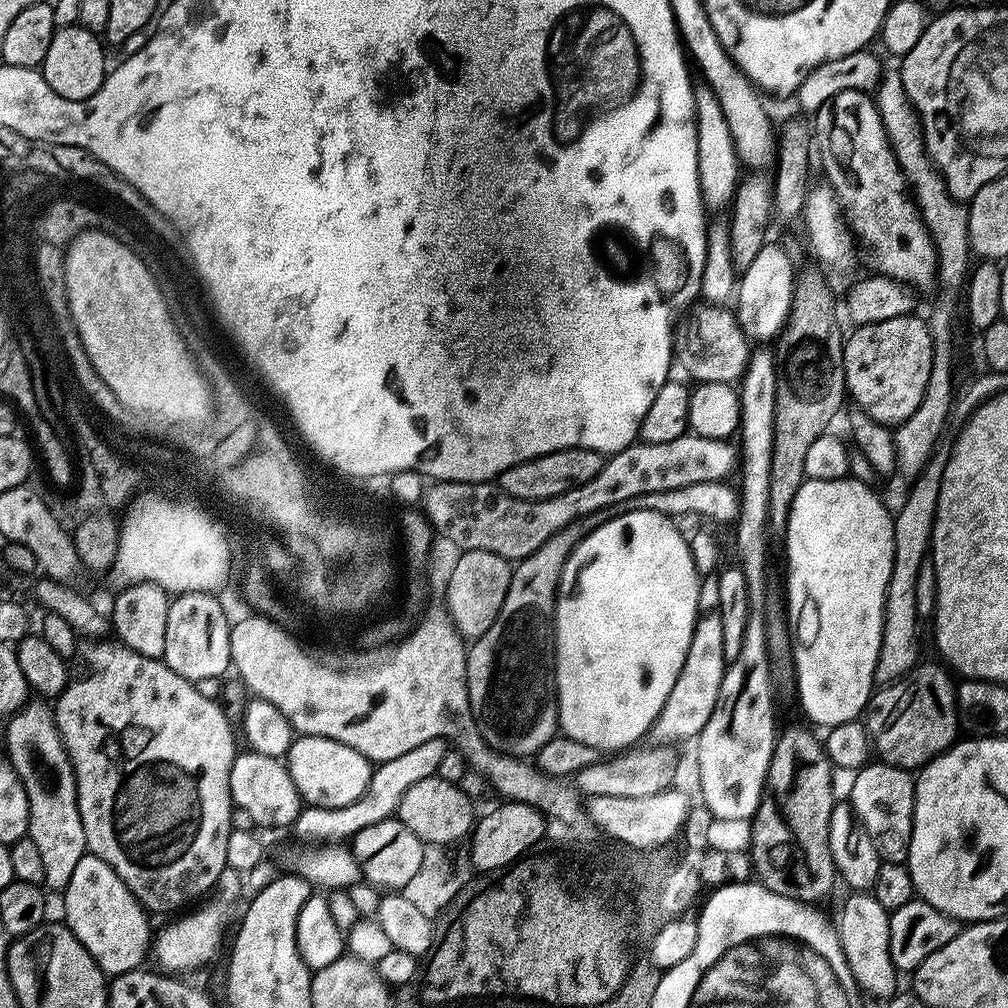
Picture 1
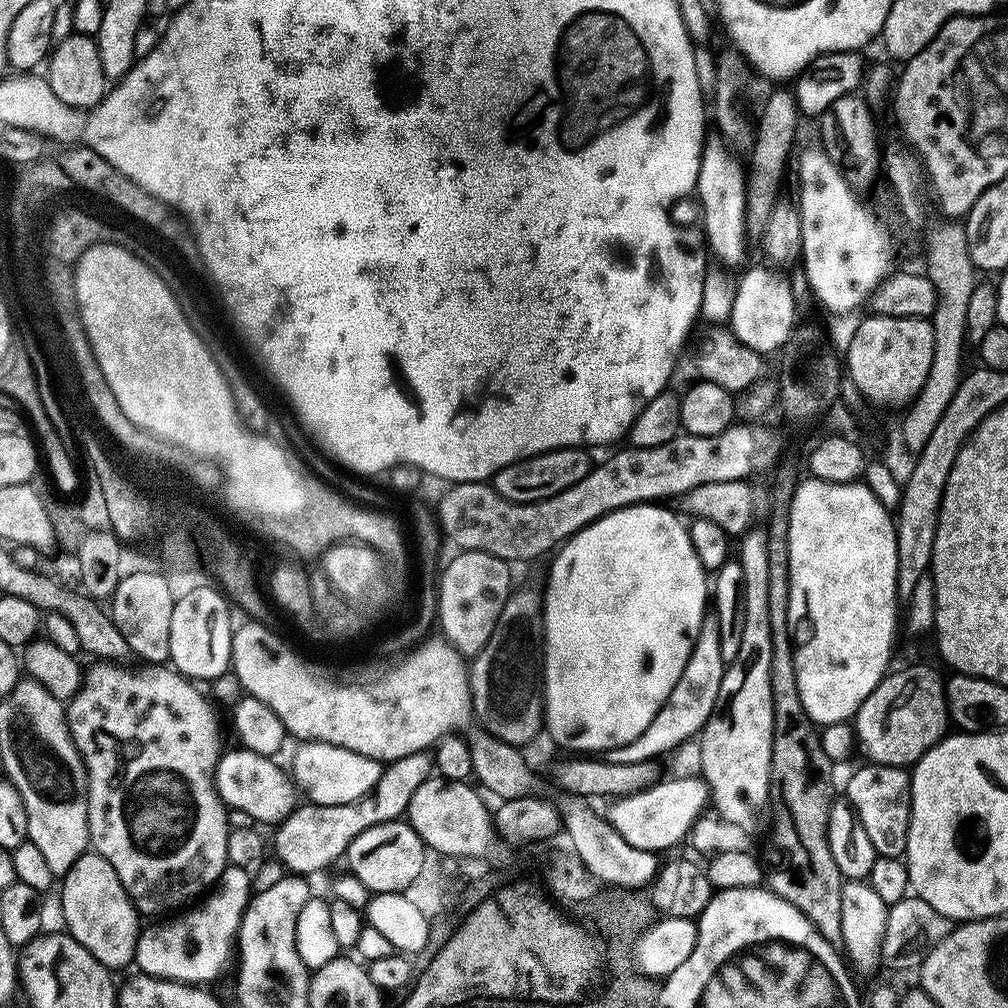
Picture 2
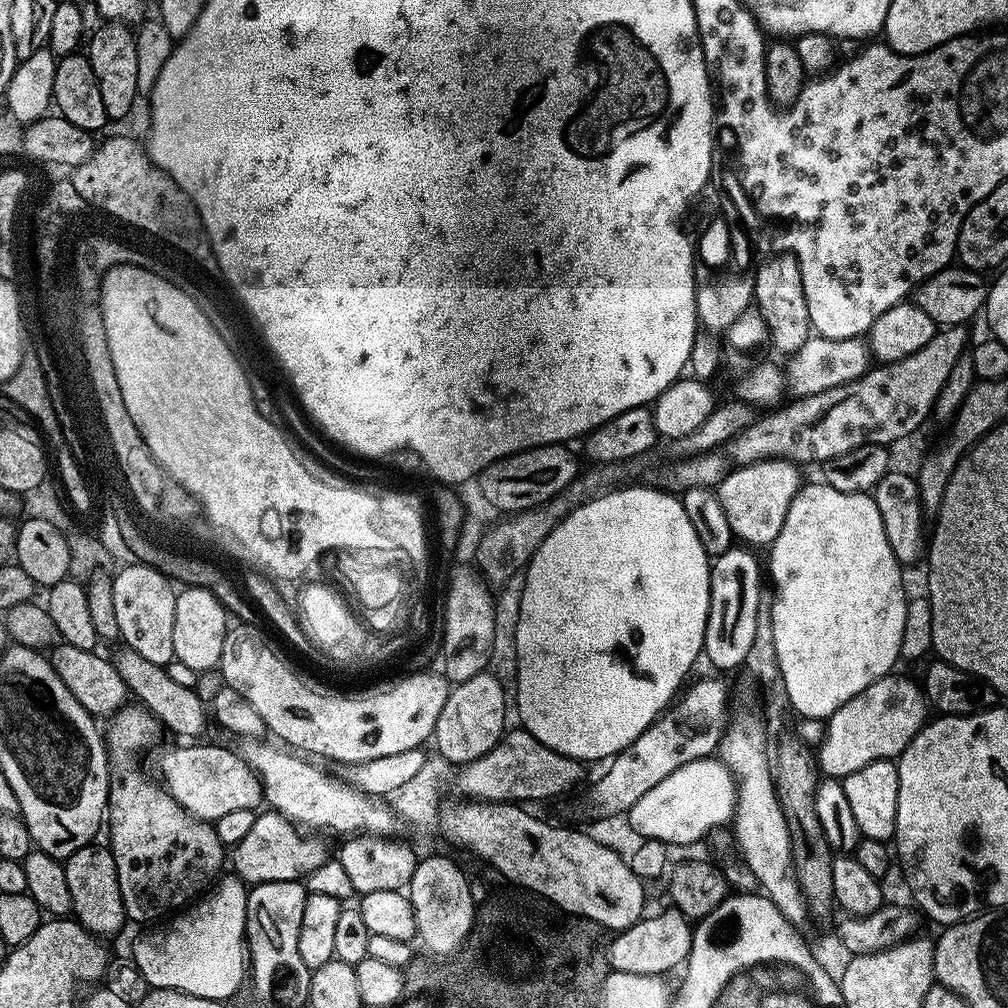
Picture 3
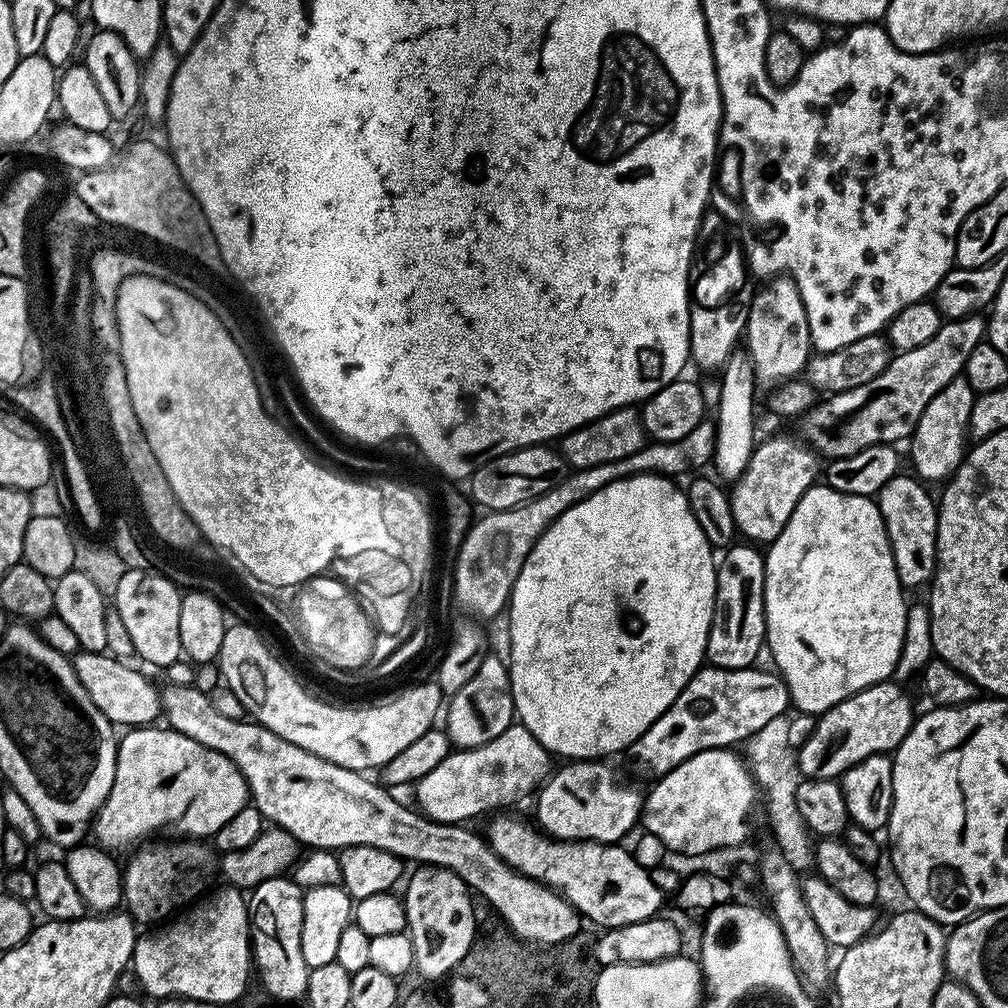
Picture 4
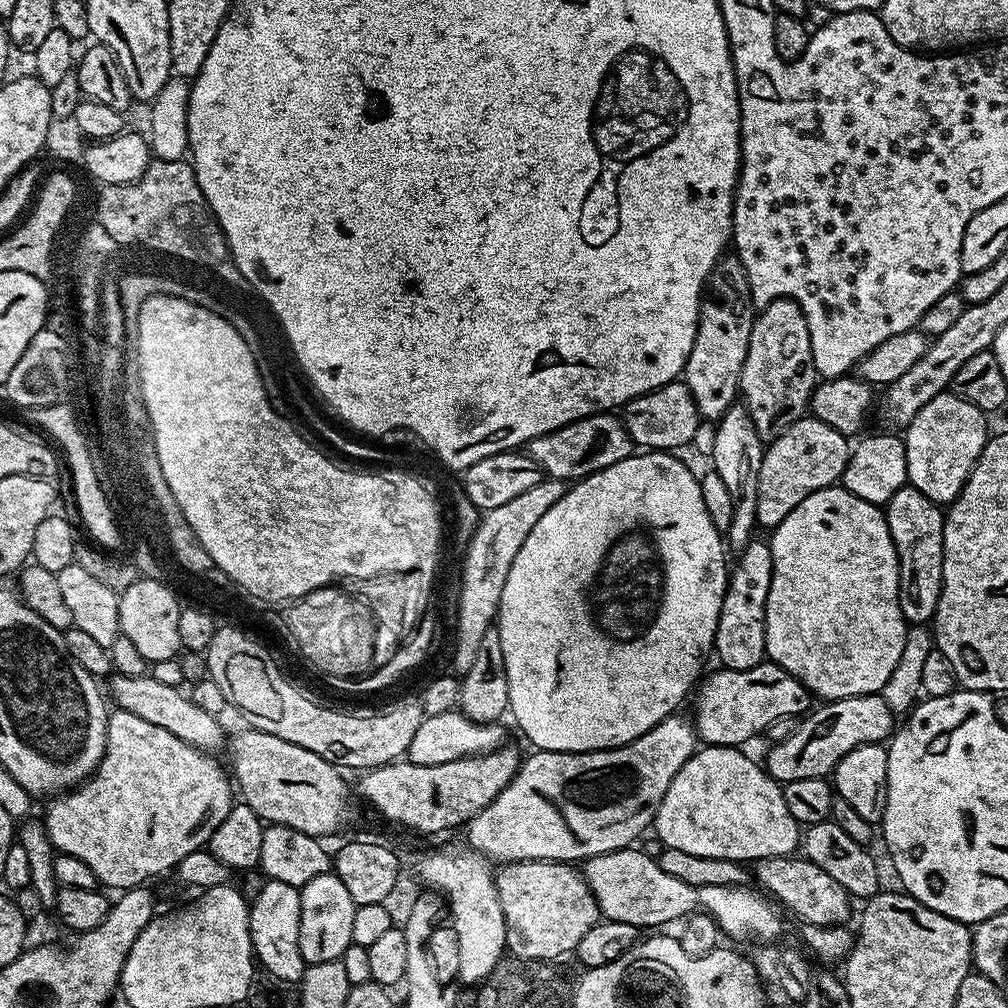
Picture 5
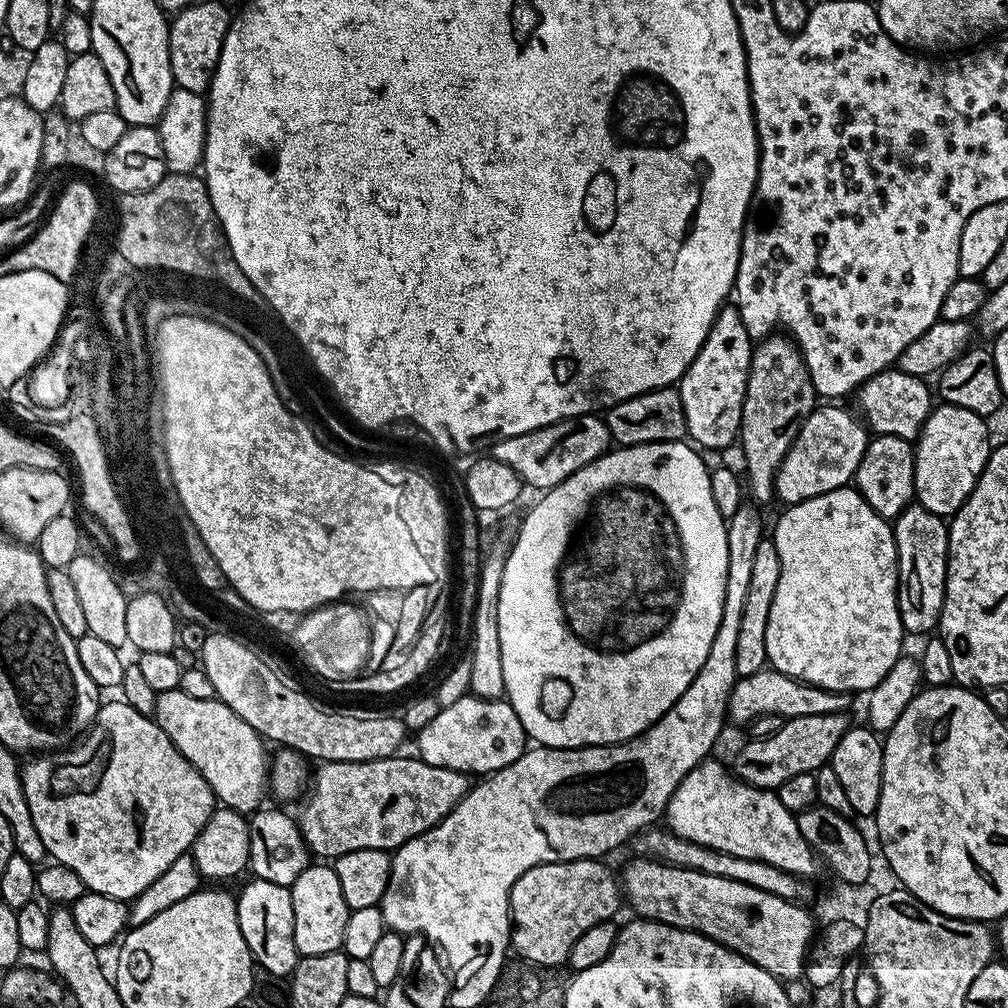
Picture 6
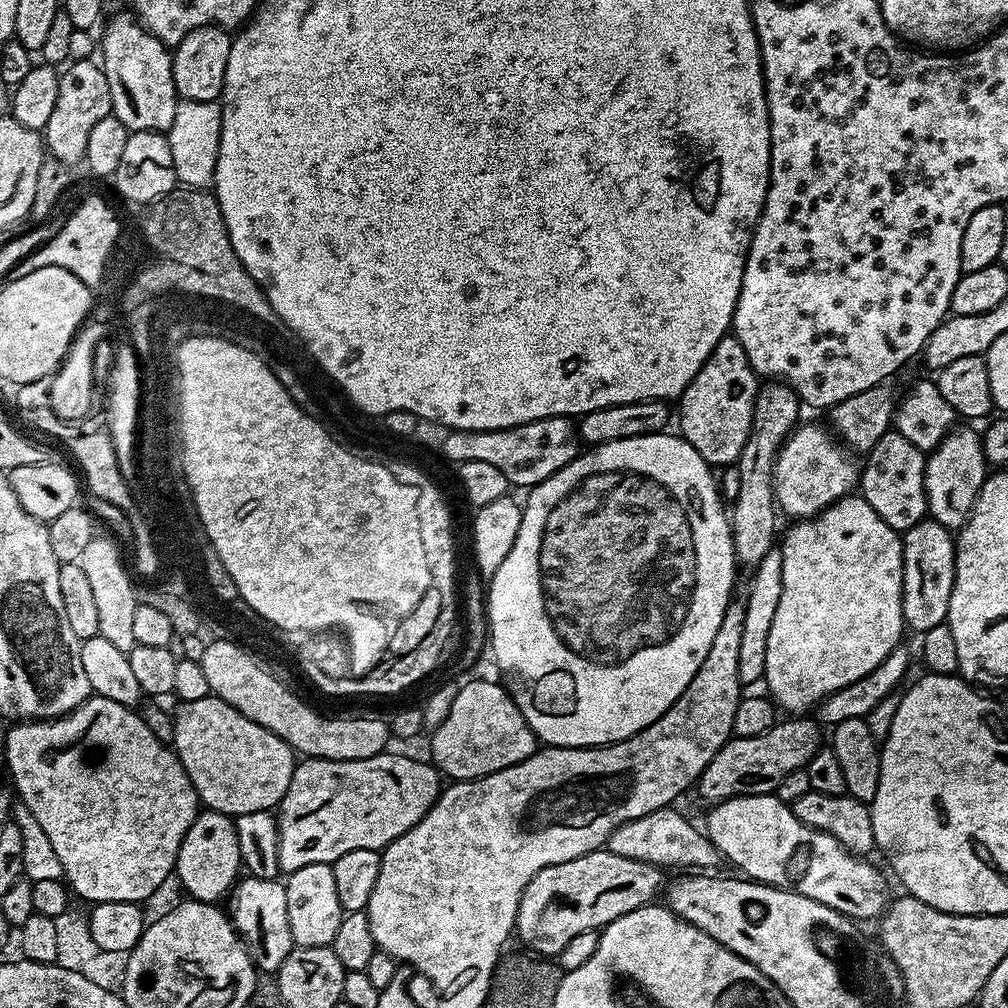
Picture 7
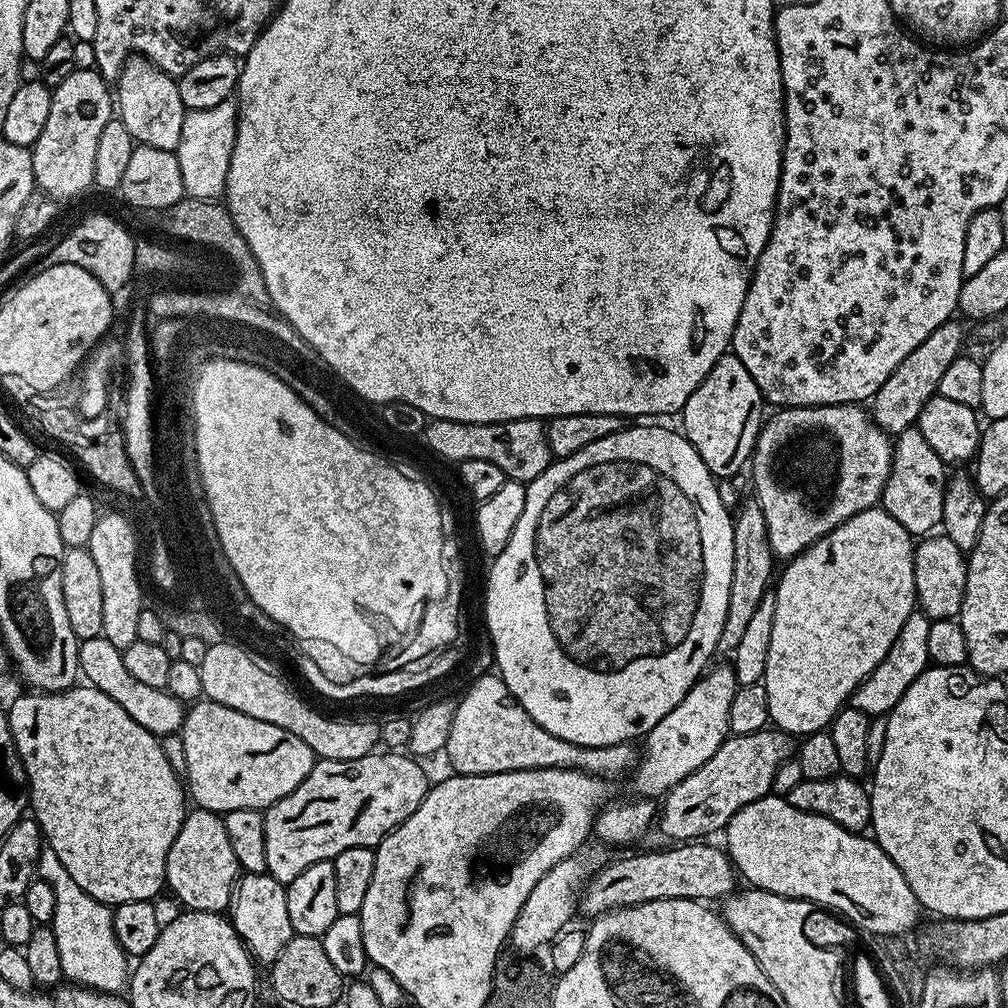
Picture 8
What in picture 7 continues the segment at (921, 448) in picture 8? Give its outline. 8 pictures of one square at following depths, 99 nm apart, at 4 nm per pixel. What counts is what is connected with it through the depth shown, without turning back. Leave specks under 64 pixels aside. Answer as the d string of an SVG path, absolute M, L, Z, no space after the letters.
M894 430L882 434L882 438L878 438L878 442L866 454L868 460L862 464L862 471L858 476L858 492L863 496L864 500L872 509L874 514L878 514L878 518L882 518L882 522L886 522L886 526L890 526L901 534L910 530L911 527L917 526L929 515L927 506L926 490L924 489L924 465L926 453L918 450L918 446L914 446L914 442L910 442L907 438L902 438L902 434L898 434Z

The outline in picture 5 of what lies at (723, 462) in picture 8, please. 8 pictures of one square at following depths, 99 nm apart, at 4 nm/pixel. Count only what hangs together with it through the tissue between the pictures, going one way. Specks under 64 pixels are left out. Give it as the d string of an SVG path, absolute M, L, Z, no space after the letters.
M725 254L708 275L706 291L700 302L694 346L682 373L683 383L687 384L705 421L720 421L728 407L737 403L753 319L754 305L746 270L735 254Z

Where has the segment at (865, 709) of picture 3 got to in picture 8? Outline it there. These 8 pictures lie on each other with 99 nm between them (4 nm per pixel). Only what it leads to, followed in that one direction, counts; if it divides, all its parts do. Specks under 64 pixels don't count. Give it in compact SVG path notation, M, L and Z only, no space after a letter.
M763 730L744 735L729 735L718 746L714 758L694 774L682 778L668 795L663 797L658 812L658 829L668 842L696 842L708 838L711 832L723 833L730 818L750 802L769 795L774 774L784 760L794 756L794 740L788 733L779 730Z

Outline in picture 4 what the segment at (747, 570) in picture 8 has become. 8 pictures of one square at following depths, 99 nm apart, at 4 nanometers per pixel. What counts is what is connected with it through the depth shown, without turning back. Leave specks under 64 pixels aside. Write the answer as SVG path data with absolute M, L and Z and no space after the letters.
M774 276L755 289L752 305L748 311L746 351L761 389L779 389L788 380L797 379L808 367L813 355L812 335L808 325L806 306L802 294L790 276Z

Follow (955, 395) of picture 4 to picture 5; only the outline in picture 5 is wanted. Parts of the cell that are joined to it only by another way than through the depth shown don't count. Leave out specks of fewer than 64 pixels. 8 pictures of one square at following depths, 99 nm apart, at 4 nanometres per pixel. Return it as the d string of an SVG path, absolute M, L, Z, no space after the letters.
M950 390L935 395L904 430L909 485L939 506L953 502L985 448L990 435L986 420L987 413Z

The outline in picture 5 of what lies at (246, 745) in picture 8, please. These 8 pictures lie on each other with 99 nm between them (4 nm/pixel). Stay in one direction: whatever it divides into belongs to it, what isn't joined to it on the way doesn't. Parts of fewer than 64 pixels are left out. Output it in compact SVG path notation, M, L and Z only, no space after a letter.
M151 674L143 676L122 676L117 675L116 681L112 684L112 692L116 695L117 709L138 714L138 718L146 718L146 722L154 722L162 726L162 730L170 730L178 738L182 738L188 744L194 745L209 754L215 753L215 748L225 747L226 736L220 729L220 720L215 716L206 714L183 691L174 686L162 686L162 682L154 682Z

